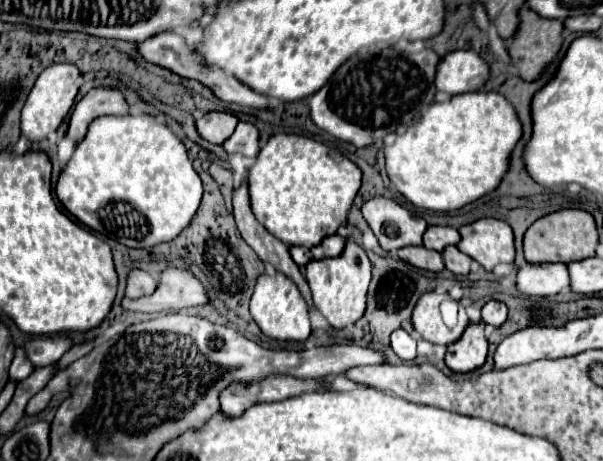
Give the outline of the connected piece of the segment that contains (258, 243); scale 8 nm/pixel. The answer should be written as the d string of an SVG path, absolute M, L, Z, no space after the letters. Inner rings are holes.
M246 181L234 191L234 219L238 225L240 235L244 237L244 241L256 251L256 255L260 257L260 261L270 263L276 271L284 273L286 277L290 277L296 287L300 289L302 297L306 299L310 311L314 309L312 305L312 297L310 297L310 289L306 279L302 277L298 265L292 261L290 253L288 253L288 245L280 243L276 237L272 237L252 215L250 203L248 203L248 187Z

